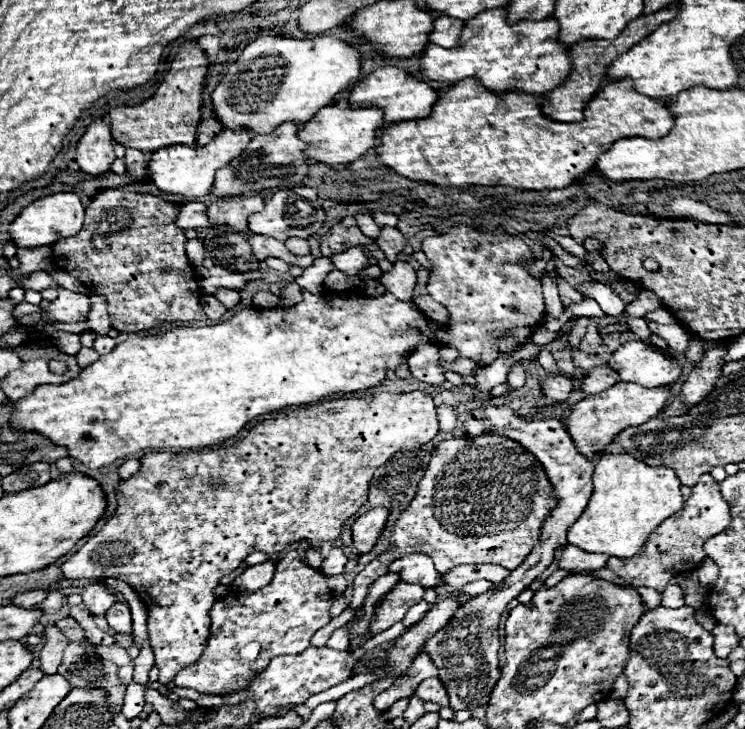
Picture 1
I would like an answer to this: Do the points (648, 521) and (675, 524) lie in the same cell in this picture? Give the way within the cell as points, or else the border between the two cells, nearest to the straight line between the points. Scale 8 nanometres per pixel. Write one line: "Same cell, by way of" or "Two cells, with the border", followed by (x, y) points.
Two cells, with the border (631, 557), (642, 550), (650, 533), (654, 532), (656, 527), (660, 526), (660, 523), (663, 523), (670, 515), (677, 513), (684, 507), (685, 501)

